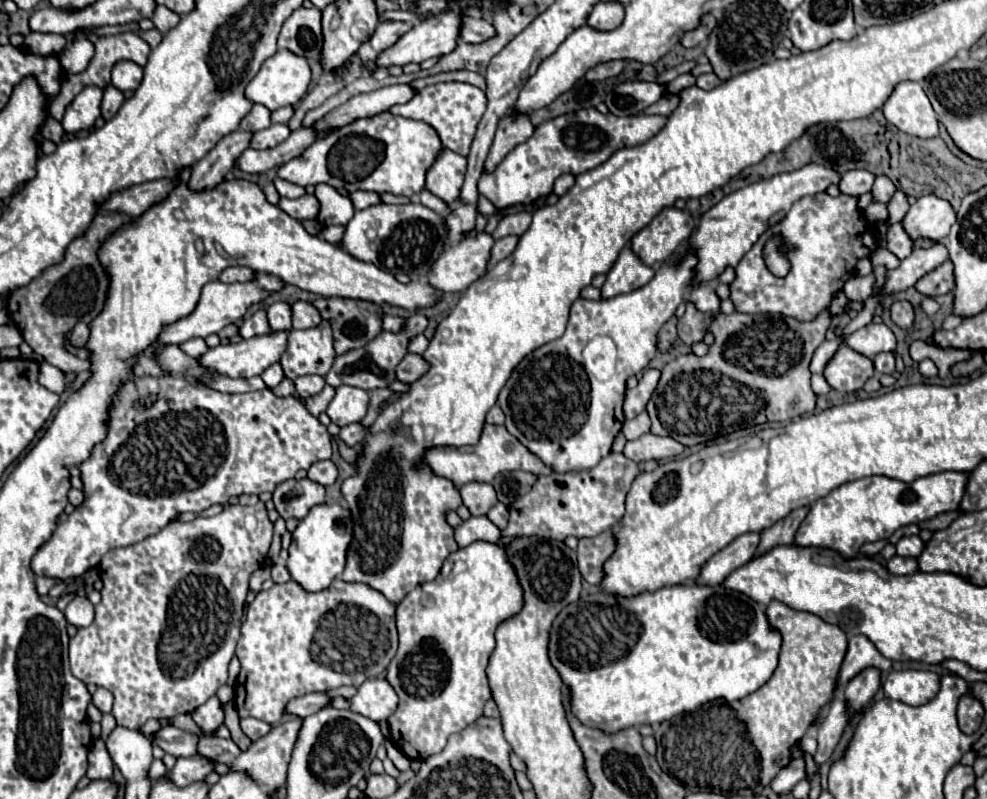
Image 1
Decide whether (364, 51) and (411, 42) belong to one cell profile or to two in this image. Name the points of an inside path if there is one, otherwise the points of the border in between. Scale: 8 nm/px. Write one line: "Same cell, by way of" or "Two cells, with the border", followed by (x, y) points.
Two cells, with the border (362, 61), (375, 60), (381, 52), (393, 46), (403, 34), (409, 32), (412, 28)

